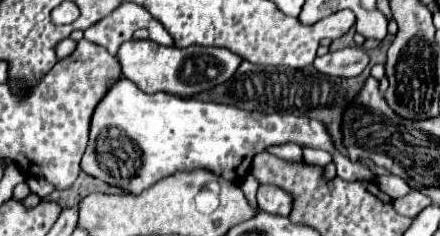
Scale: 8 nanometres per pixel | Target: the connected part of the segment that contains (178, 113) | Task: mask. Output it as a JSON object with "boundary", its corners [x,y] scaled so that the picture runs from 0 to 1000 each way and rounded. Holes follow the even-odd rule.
{"boundary":[[[286,326],[264,335],[214,462],[205,530],[205,606],[186,665],[186,725],[232,758],[250,784],[273,784],[286,818],[323,818],[377,742],[400,725],[473,716],[491,742],[545,767],[577,657],[605,640],[627,606],[668,597],[714,631],[755,648],[768,750],[786,767],[845,767],[855,742],[823,691],[800,691],[768,648],[741,538],[714,504],[668,487],[600,487],[591,470],[541,470],[541,453],[505,453],[495,436],[464,436],[445,419],[414,419],[386,394],[327,394]],[[559,674],[559,699],[550,682]]]}

